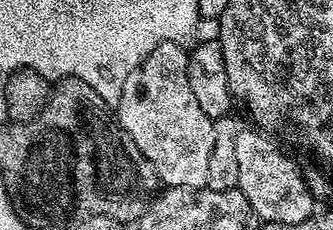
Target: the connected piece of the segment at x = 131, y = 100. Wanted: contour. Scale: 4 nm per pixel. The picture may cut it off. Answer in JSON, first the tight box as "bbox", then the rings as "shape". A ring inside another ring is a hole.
{"bbox":[117,43,214,188],"shape":[[[162,43],[125,77],[117,108],[119,124],[133,145],[155,167],[160,184],[167,187],[206,188],[209,155],[213,150],[214,119],[205,117],[193,97],[187,72],[188,52],[176,43]]]}

